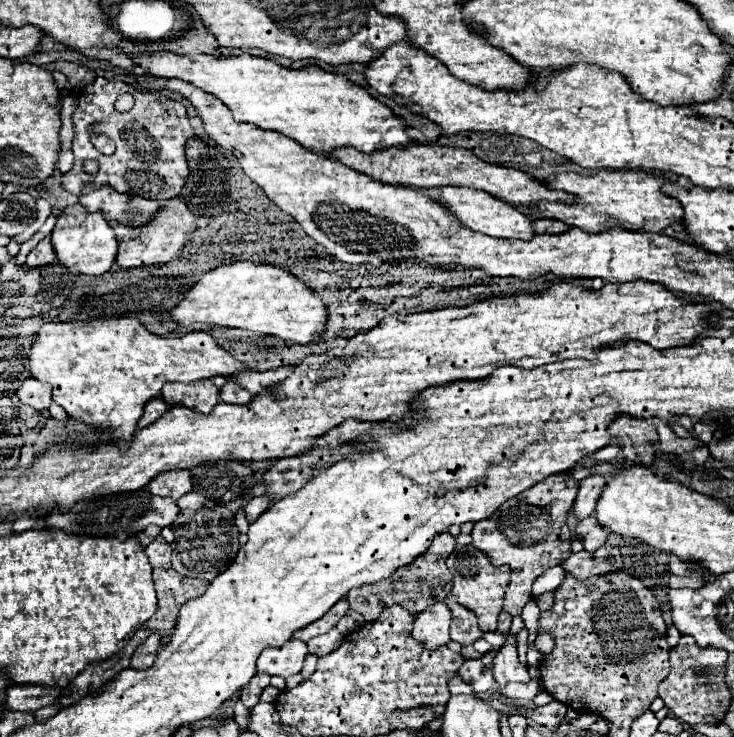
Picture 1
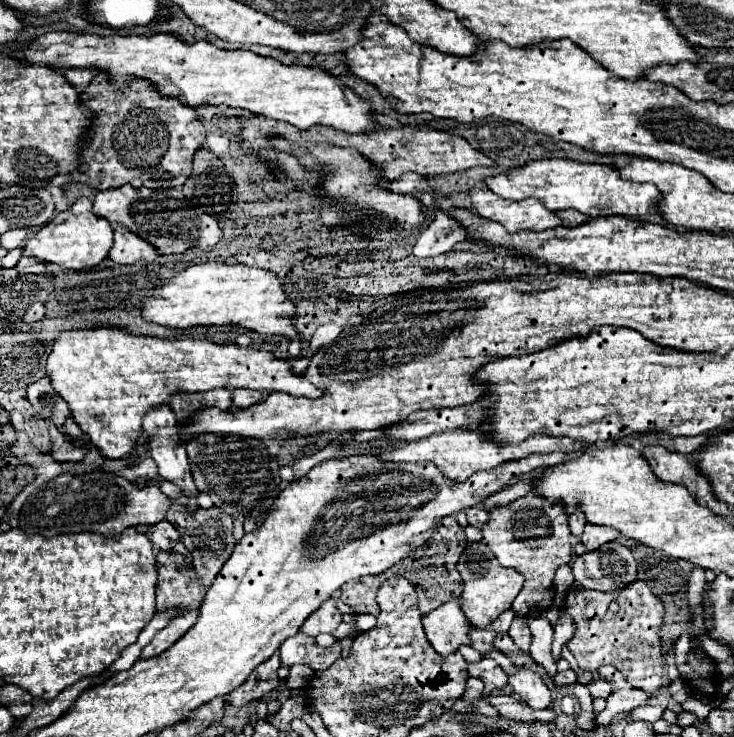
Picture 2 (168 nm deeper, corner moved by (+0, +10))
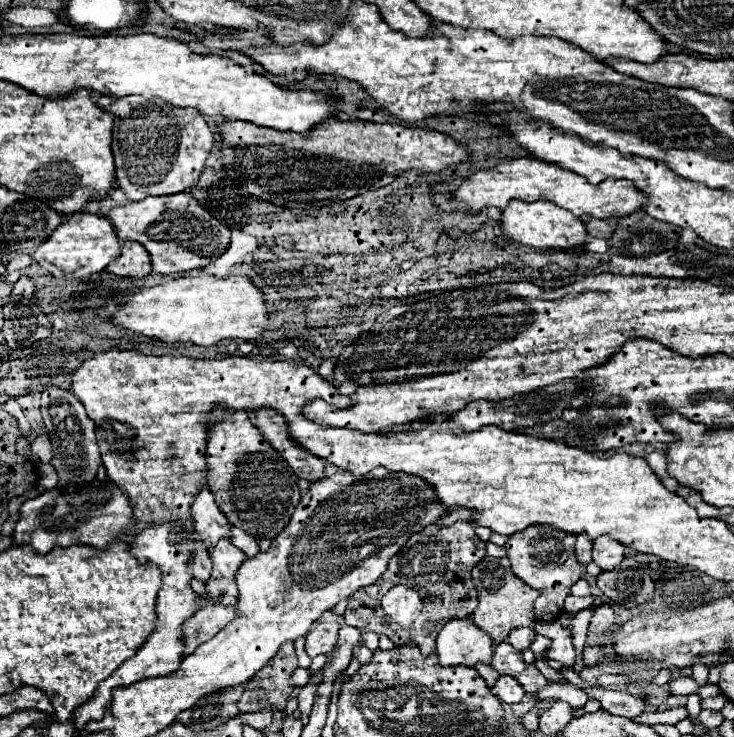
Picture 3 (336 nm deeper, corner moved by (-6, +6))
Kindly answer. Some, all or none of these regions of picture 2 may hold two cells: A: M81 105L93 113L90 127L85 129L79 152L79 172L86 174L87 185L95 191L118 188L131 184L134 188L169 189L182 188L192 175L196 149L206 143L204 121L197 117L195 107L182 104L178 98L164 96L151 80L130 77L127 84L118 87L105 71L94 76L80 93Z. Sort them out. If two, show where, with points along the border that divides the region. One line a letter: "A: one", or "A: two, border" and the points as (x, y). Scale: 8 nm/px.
A: one

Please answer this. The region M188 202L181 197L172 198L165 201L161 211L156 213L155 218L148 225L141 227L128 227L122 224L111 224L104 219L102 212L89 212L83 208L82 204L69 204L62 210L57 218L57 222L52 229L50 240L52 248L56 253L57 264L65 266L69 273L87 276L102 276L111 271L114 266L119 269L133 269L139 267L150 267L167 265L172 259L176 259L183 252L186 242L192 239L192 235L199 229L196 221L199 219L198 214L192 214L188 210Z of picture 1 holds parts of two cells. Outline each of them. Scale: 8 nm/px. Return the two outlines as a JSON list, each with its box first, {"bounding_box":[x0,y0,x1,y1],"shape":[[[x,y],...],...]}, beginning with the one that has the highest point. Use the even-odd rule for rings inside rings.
[{"bounding_box":[112,197,199,269],"shape":[[[181,197],[165,201],[161,211],[156,213],[155,218],[148,225],[141,227],[128,227],[122,224],[112,224],[118,243],[115,266],[119,269],[133,269],[167,265],[172,259],[176,259],[183,252],[186,242],[192,239],[192,235],[199,229],[196,221],[198,214],[192,214],[188,210],[188,202]]]},{"bounding_box":[50,202,118,277],"shape":[[[77,202],[66,206],[57,218],[50,236],[57,264],[65,266],[71,274],[94,277],[100,277],[114,268],[118,243],[112,224],[104,219],[102,212],[86,211],[86,208]]]}]

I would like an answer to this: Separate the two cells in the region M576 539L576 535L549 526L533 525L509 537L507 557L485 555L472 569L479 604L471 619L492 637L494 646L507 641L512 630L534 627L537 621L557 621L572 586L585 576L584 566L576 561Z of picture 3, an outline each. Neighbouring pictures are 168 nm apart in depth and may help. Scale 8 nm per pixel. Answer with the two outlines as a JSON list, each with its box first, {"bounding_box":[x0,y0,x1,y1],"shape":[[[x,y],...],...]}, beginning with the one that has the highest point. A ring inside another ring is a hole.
[{"bounding_box":[505,525,584,621],"shape":[[[533,525],[509,537],[505,544],[512,572],[528,586],[538,589],[540,597],[535,600],[534,613],[537,621],[557,621],[564,611],[566,597],[571,588],[584,577],[584,566],[576,561],[575,543],[577,536],[549,526]]]},{"bounding_box":[471,555,540,646],"shape":[[[485,555],[483,561],[480,561],[471,573],[479,601],[471,619],[480,630],[492,637],[494,646],[507,641],[512,630],[535,626],[537,620],[534,606],[535,600],[540,597],[540,591],[528,586],[513,574],[509,558]]]}]

